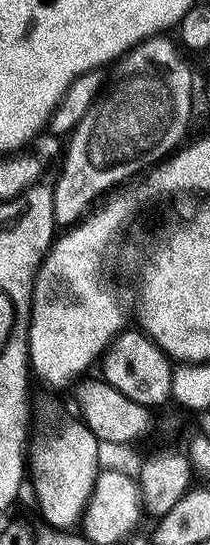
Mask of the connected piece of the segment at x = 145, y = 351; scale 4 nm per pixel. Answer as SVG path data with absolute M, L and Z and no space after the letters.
M122 330L102 354L101 365L101 380L116 387L116 391L132 399L132 403L157 407L171 400L172 371L174 370L171 358L167 357L166 352L141 330Z

